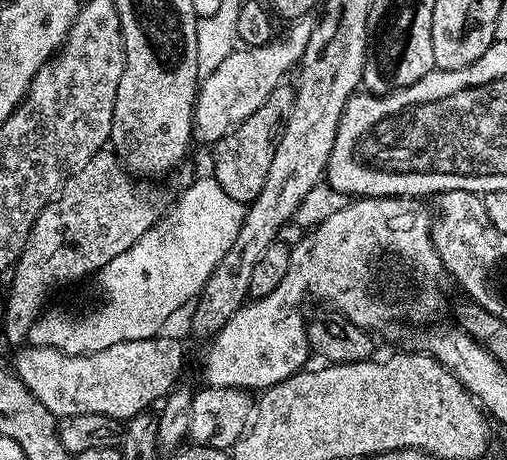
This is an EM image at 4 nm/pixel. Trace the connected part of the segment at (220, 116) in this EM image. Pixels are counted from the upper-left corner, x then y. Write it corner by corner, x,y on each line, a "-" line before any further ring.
274,39
268,45
237,47
234,53
226,52
223,63
200,82
197,105
193,109
193,132
198,142
221,141
251,115
264,110
269,96
280,87
285,72
301,59
298,46
280,45
279,41

